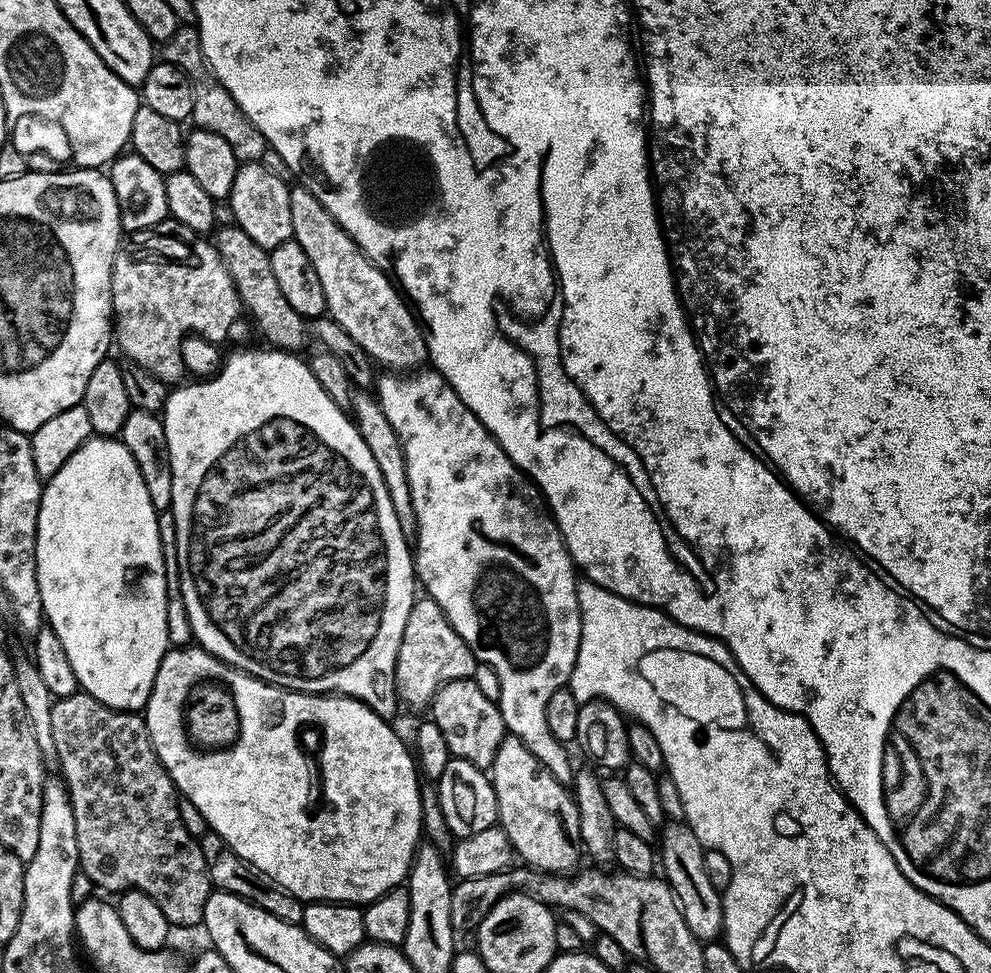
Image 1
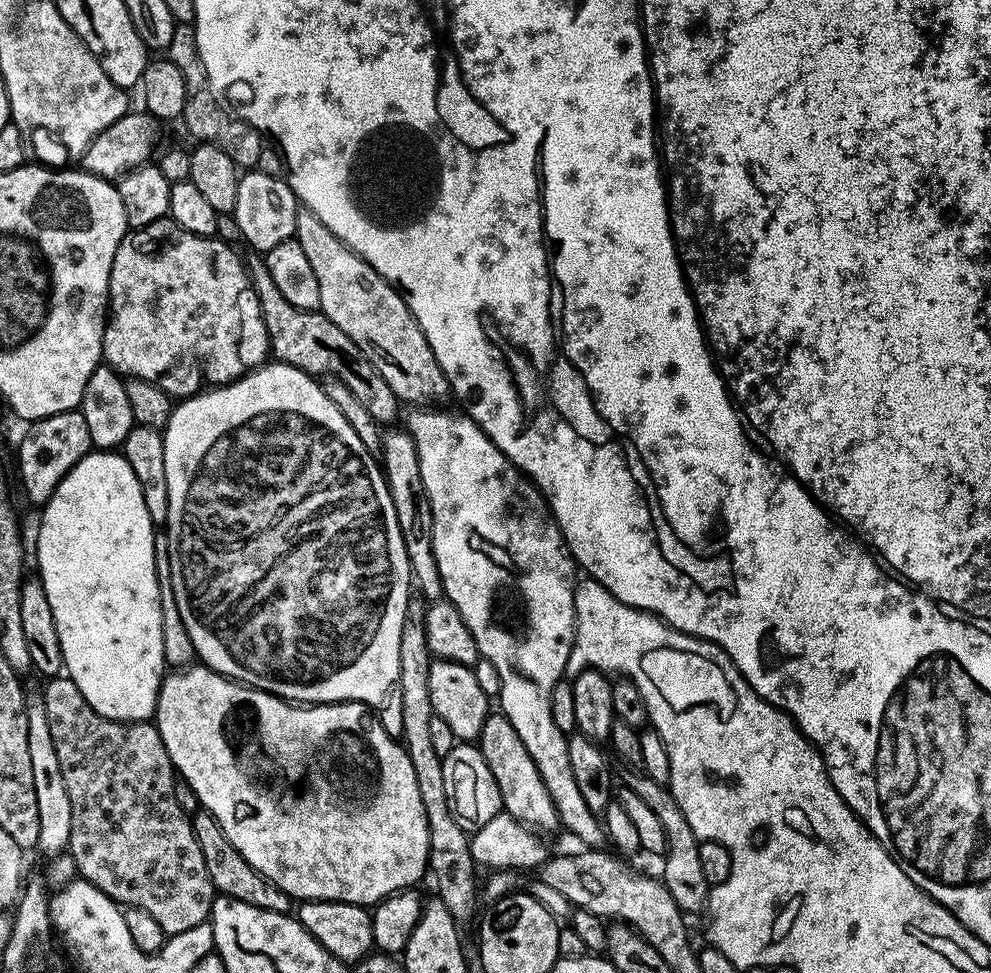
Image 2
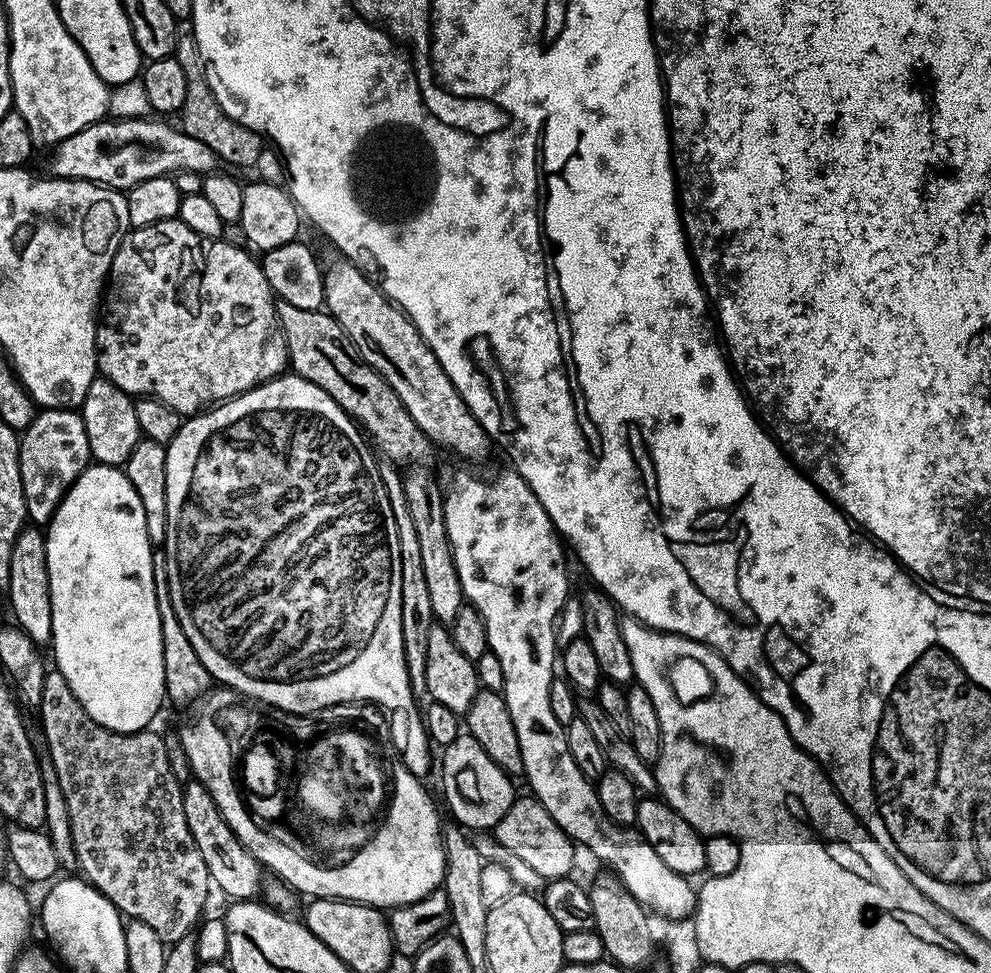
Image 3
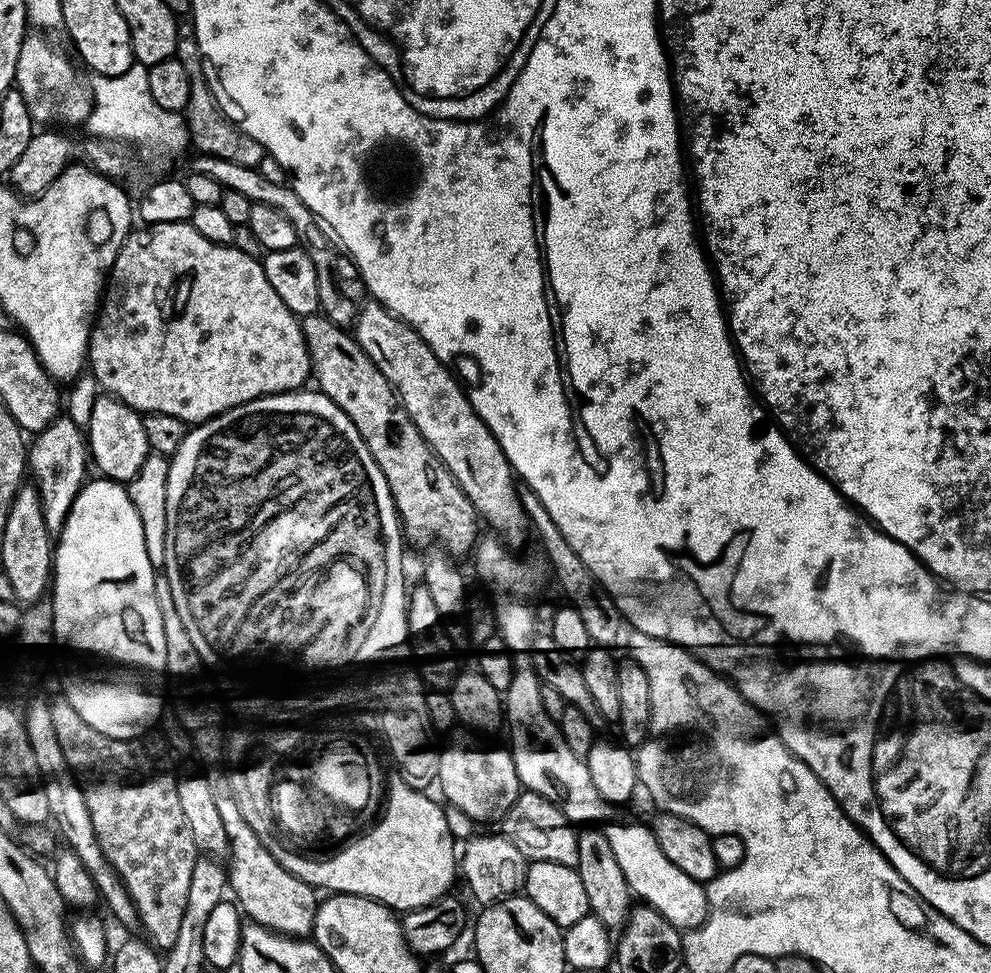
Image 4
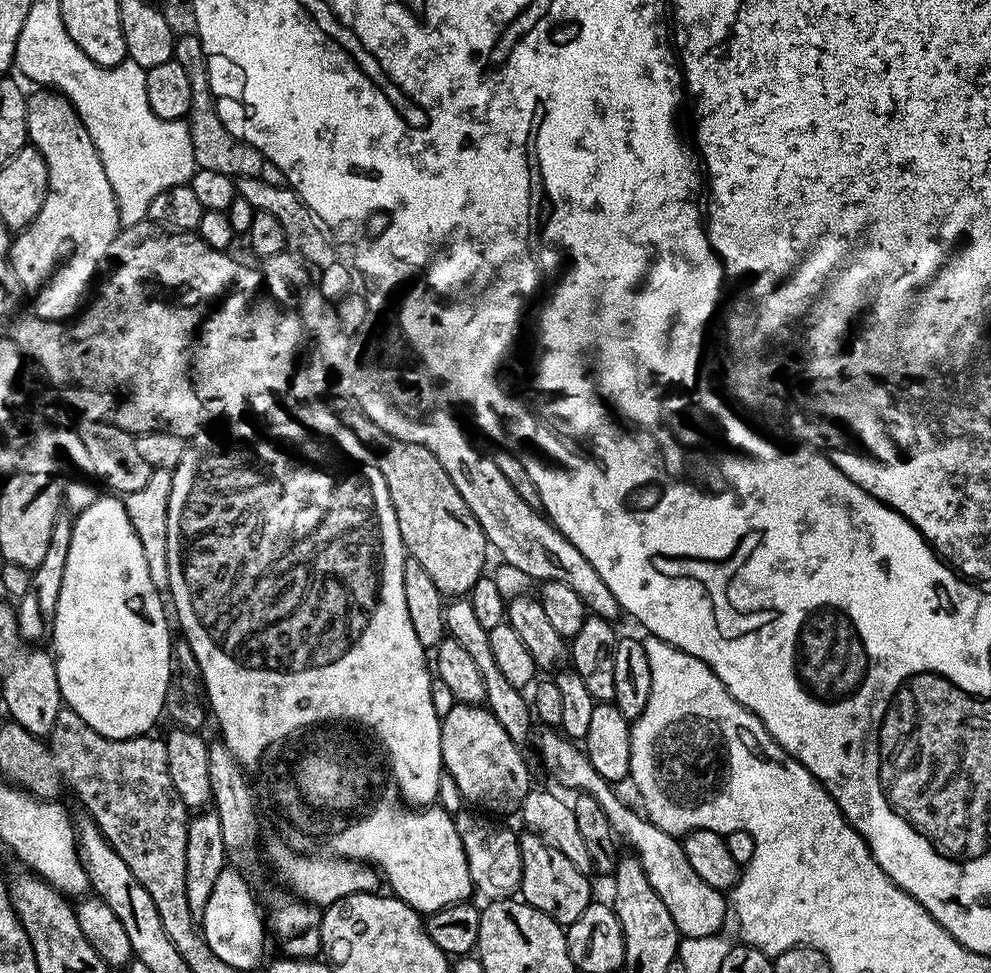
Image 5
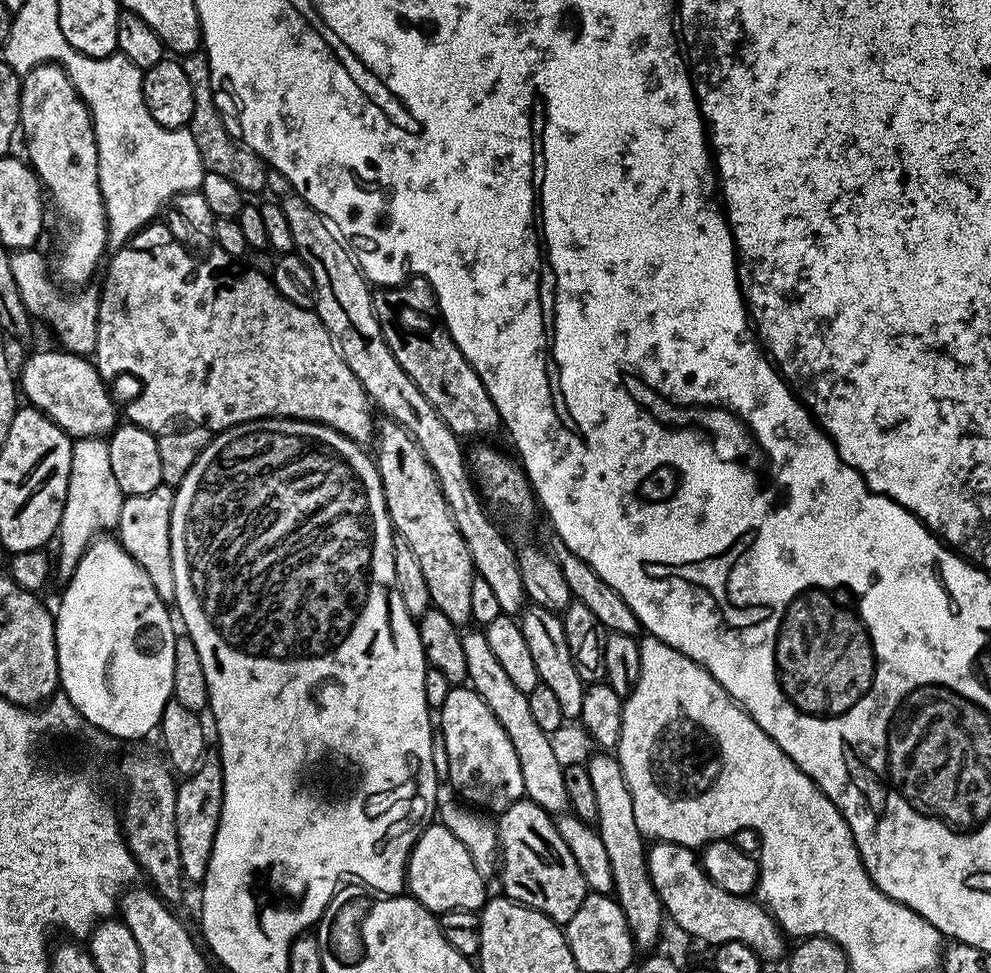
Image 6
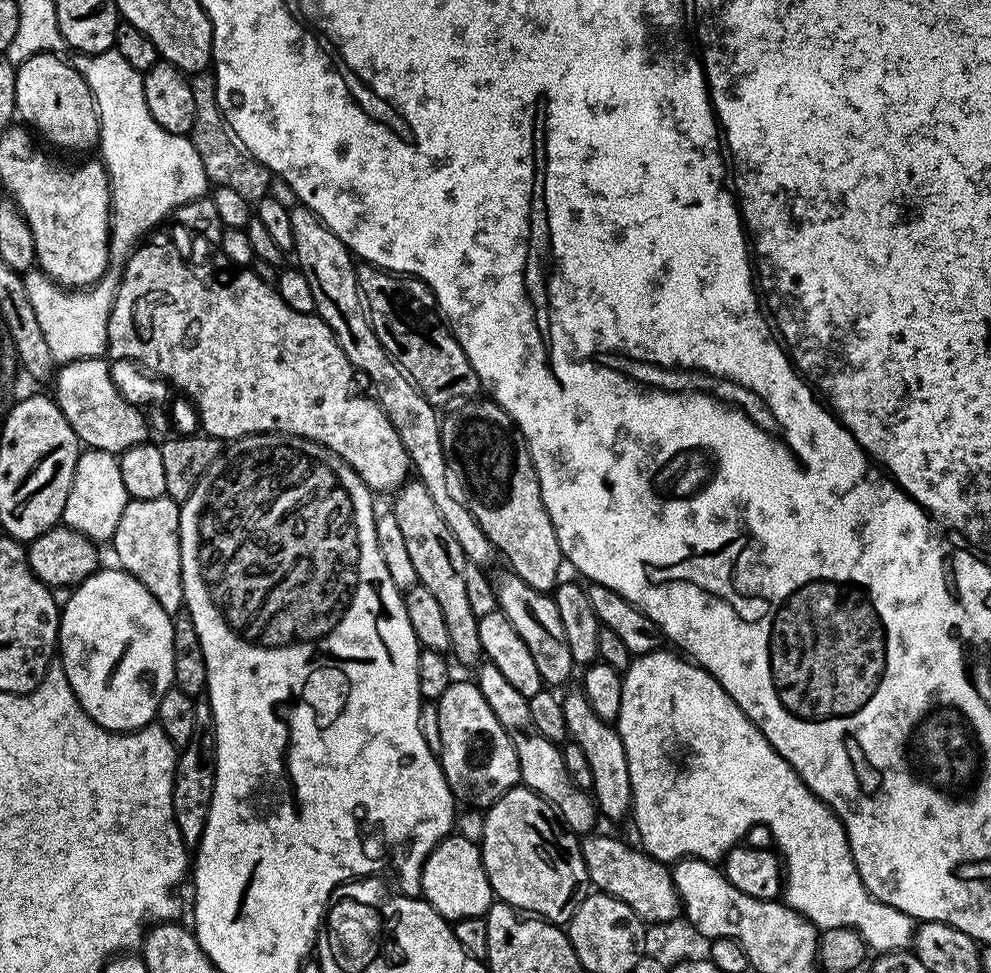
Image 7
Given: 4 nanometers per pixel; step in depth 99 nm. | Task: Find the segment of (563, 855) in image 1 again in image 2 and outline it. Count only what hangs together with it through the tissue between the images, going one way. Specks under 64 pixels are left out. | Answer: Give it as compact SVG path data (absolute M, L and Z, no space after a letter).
M489 711L486 722L482 722L478 747L486 766L490 766L490 774L494 774L494 782L498 782L503 811L509 812L519 824L536 834L561 827L558 810L538 774L538 766L534 766L534 758L530 758L526 746L522 746L518 730L510 726L503 711Z

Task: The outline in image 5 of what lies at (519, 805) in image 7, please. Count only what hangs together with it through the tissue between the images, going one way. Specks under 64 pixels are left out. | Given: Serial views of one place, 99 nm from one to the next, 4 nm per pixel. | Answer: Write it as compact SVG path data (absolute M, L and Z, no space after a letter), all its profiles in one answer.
M524 830L519 833L519 841L521 880L518 892L524 903L542 910L562 926L574 923L578 914L582 914L582 910L586 910L586 906L590 903L589 877L585 873L579 872L574 866L574 862L570 862L570 858L566 858L566 854L562 854L562 850L550 846L541 836Z

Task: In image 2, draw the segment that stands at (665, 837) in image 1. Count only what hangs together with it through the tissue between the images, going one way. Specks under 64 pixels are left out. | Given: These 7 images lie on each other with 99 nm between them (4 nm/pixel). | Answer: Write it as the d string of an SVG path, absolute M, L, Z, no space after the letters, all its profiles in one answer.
M625 771L623 775L623 787L634 790L634 794L638 794L638 798L642 798L642 802L646 802L646 806L650 806L650 810L654 810L658 822L662 822L662 830L666 830L668 848L662 857L662 863L664 863L662 883L670 890L674 902L680 907L681 912L685 914L703 913L708 902L710 885L706 882L702 865L700 865L698 846L701 840L694 834L694 830L690 830L690 822L686 822L686 814L682 814L678 802L665 785L654 782L649 776L643 774Z

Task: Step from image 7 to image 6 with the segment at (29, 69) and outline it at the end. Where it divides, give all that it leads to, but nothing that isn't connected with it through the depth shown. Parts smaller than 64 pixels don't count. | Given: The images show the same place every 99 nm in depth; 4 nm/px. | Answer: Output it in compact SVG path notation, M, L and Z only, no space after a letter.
M40 64L34 70L23 73L20 86L20 126L22 140L28 147L26 159L32 165L47 195L56 203L60 215L60 257L54 260L54 272L68 286L84 286L101 267L100 255L108 248L108 219L104 213L104 199L98 182L98 146L92 125L88 103L78 94L64 69L59 64Z

